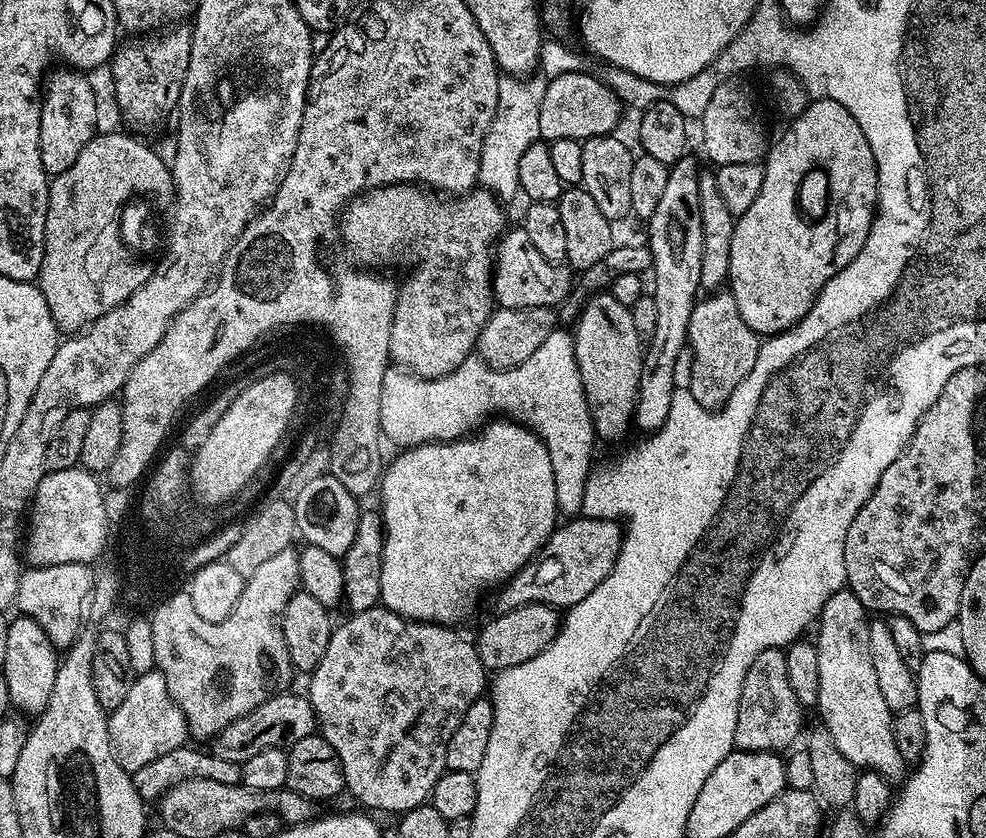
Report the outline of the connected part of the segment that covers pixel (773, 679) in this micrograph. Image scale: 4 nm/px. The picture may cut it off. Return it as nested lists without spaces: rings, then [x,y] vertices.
[[[778,648],[762,650],[746,670],[738,702],[738,722],[734,722],[735,747],[741,752],[783,753],[800,736],[802,706],[794,698],[790,678],[786,678],[786,658]]]

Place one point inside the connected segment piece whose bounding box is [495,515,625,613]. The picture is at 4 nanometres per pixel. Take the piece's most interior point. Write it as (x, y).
(573, 561)

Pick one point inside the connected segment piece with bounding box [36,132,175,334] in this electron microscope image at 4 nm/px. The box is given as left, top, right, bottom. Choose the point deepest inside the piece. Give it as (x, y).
(87, 270)

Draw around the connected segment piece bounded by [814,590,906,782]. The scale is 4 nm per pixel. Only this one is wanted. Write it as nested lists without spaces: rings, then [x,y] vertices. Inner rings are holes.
[[[841,590],[820,607],[818,629],[820,633],[814,636],[818,649],[818,698],[815,707],[820,708],[822,726],[834,738],[834,746],[842,750],[842,754],[858,770],[867,770],[882,774],[889,782],[900,782],[905,779],[906,765],[902,754],[898,754],[898,745],[894,742],[892,718],[894,713],[882,699],[882,690],[878,686],[878,677],[874,674],[874,662],[870,658],[869,617],[862,602],[854,593]]]

